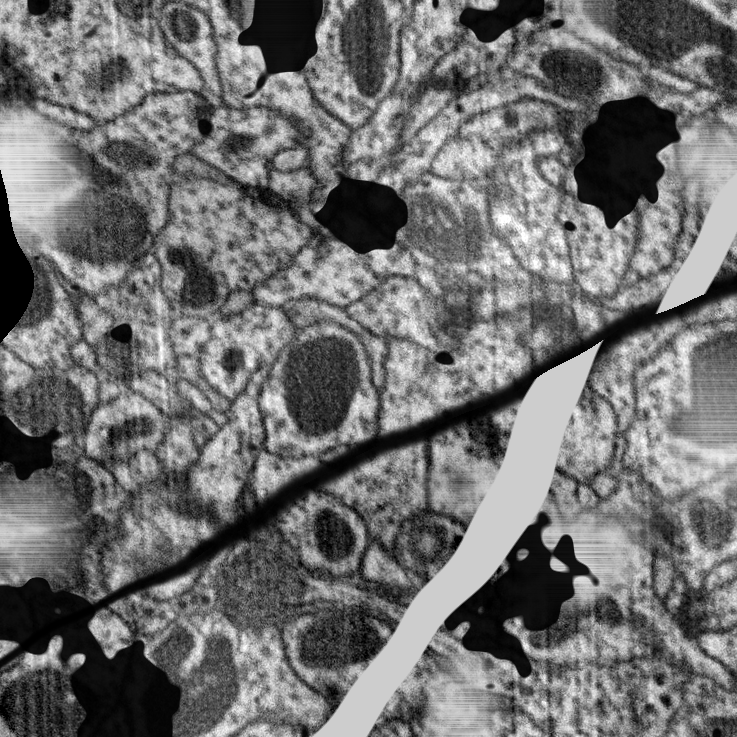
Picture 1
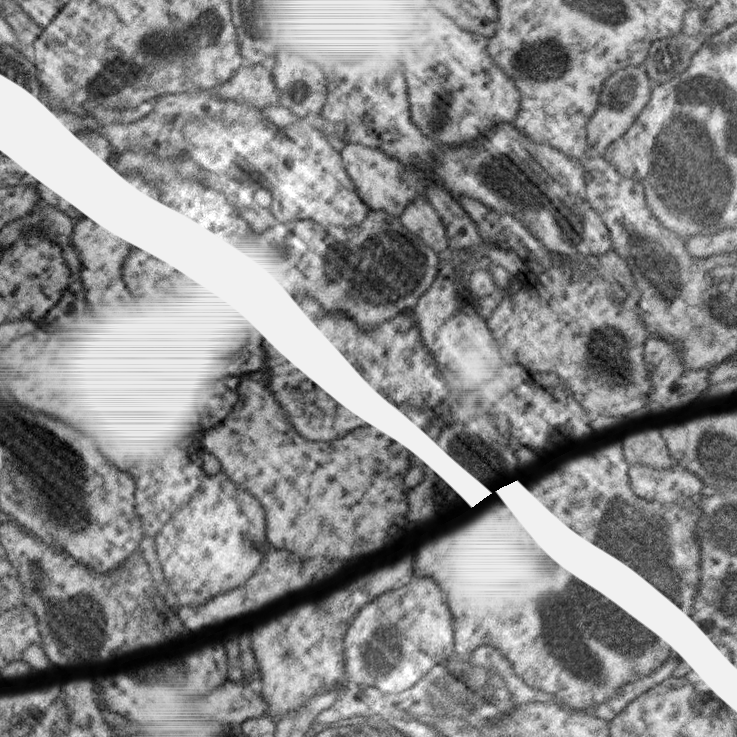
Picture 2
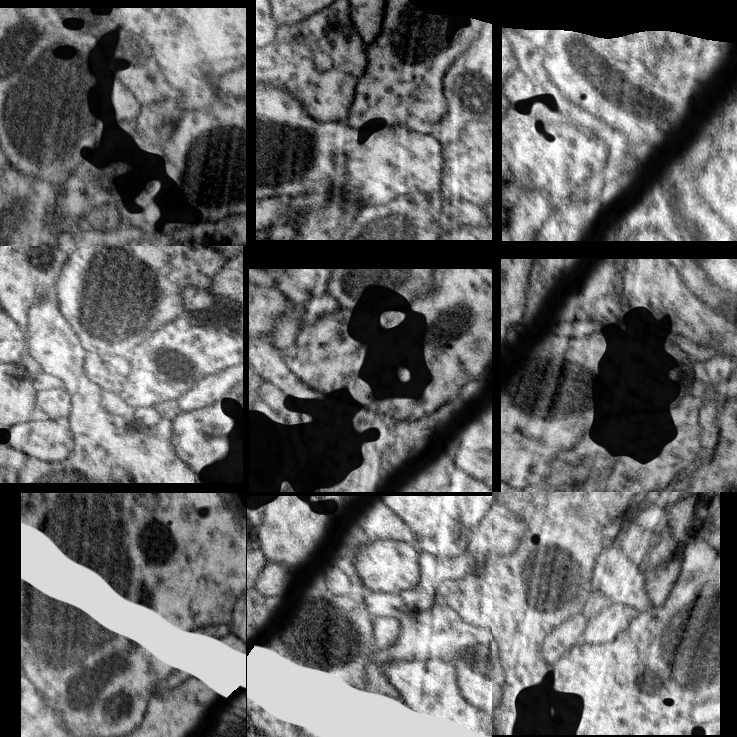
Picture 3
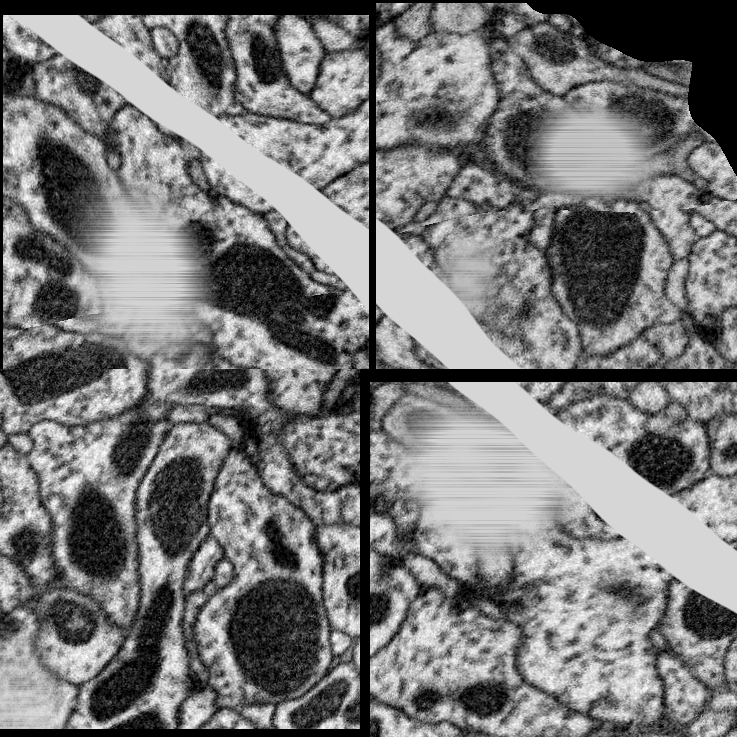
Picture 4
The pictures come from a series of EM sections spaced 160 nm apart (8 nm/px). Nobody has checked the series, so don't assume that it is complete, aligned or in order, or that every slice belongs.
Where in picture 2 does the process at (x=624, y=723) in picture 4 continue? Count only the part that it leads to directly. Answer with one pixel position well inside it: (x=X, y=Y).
(x=584, y=604)

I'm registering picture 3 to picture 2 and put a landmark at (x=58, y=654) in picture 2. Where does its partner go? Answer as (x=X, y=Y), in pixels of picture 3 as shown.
(x=572, y=600)

